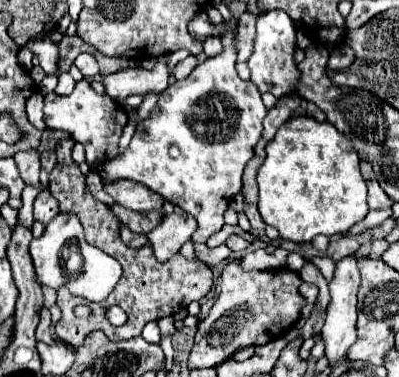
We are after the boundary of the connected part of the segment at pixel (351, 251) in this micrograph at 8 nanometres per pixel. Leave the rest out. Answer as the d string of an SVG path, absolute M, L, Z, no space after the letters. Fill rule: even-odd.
M342 234L336 240L330 242L328 246L328 258L332 258L334 262L346 258L346 256L354 256L360 248L360 242L352 236L352 234Z

